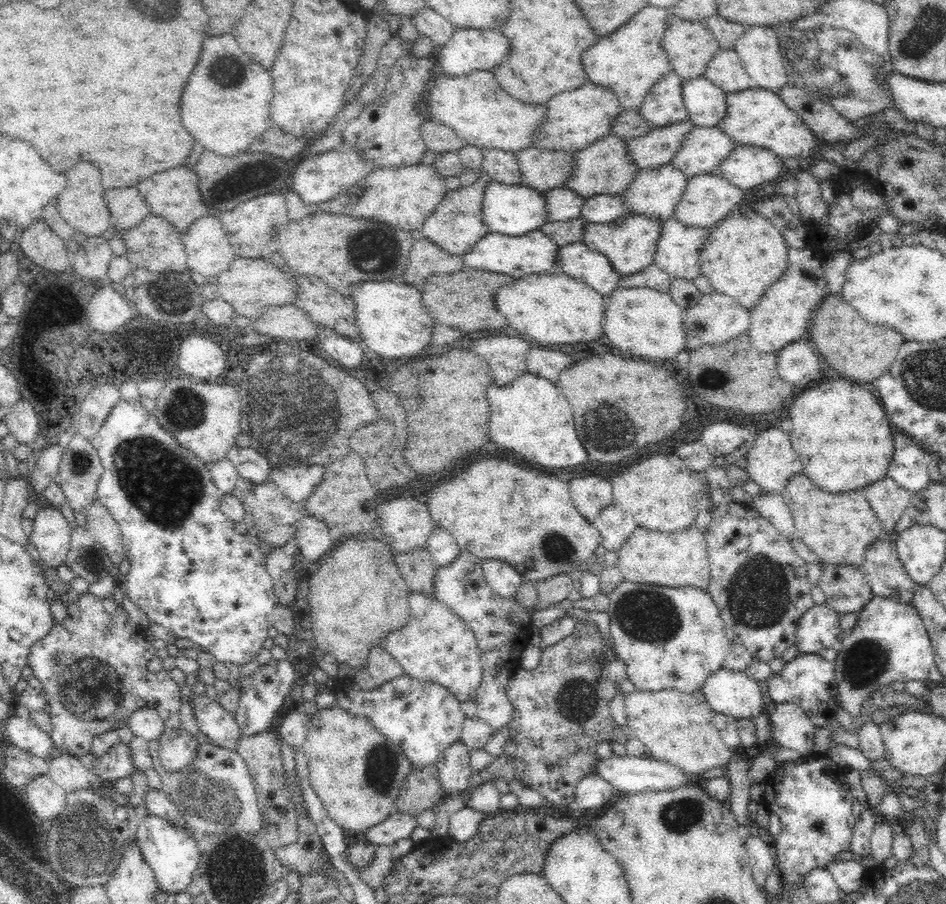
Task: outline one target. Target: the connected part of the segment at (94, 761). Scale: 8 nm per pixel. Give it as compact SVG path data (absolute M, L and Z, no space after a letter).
M123 742L115 744L102 756L93 757L88 754L80 759L84 760L90 773L101 780L118 780L131 776L136 770L129 746Z

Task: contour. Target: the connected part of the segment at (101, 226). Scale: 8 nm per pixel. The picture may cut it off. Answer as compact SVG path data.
M80 162L78 166L70 168L68 172L56 172L66 176L66 190L54 196L58 204L58 216L60 220L66 222L66 226L60 228L60 232L54 232L56 235L69 241L75 232L83 232L87 237L101 236L101 234L110 228L111 214L108 210L107 202L104 198L104 190L100 184L100 170L92 162Z

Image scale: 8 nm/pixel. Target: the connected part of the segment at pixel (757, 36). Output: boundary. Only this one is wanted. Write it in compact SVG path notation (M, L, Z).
M746 27L733 50L749 74L752 87L778 92L789 82L779 35L773 27Z

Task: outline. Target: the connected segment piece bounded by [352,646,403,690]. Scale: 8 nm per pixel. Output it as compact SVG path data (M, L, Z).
M376 646L370 650L367 665L353 670L352 678L360 688L366 690L377 689L382 683L403 674L403 668L397 660L392 660L390 654Z

